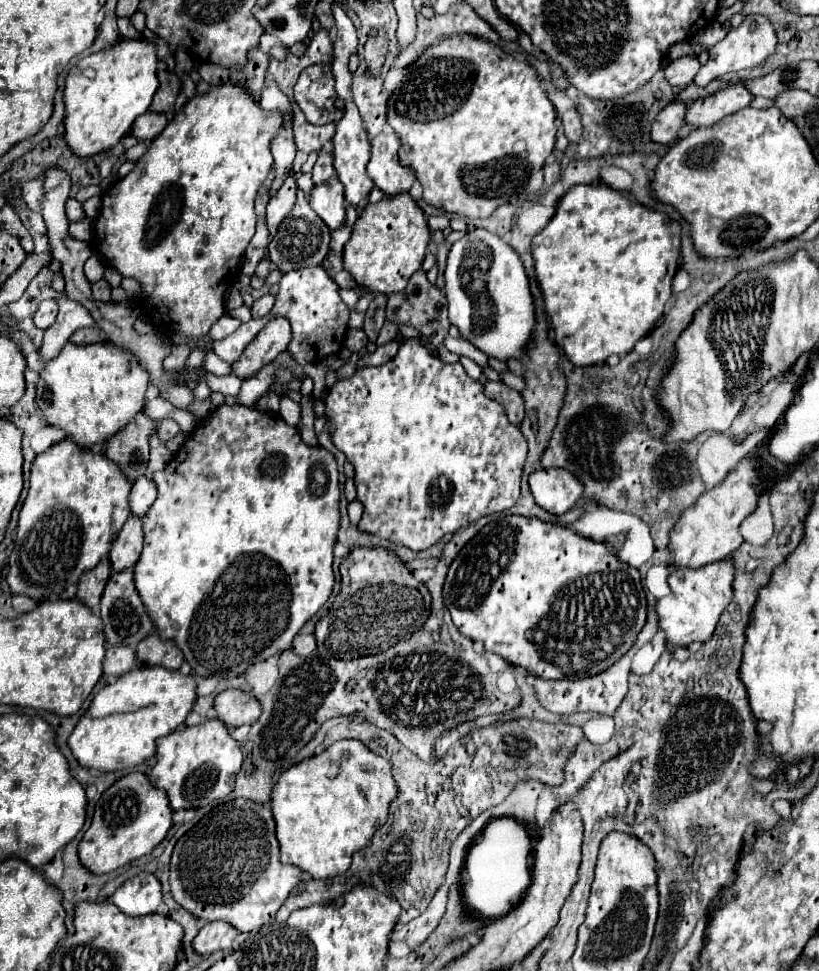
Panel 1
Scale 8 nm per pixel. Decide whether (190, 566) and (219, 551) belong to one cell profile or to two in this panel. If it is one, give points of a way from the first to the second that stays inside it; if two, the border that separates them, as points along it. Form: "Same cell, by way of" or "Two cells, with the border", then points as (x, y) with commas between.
Same cell, by way of (204, 552)

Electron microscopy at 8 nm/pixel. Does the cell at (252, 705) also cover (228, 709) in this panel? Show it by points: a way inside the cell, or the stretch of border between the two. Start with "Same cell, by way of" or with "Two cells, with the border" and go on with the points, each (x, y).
Same cell, by way of (240, 706)

